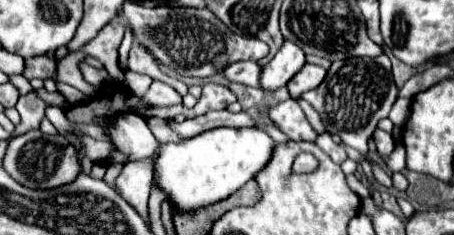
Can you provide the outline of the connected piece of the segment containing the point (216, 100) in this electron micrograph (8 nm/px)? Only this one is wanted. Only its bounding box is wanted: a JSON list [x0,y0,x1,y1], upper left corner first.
[189,83,237,117]

